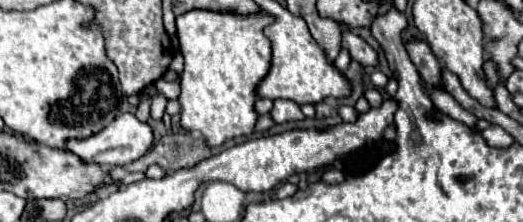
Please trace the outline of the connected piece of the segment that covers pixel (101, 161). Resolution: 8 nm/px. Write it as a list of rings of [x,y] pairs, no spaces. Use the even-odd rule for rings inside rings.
[[[122,113],[118,115],[106,129],[102,129],[100,133],[82,139],[82,141],[68,141],[64,149],[70,149],[72,153],[76,153],[80,159],[88,161],[88,163],[98,163],[98,165],[128,165],[136,159],[140,159],[154,143],[154,135],[148,123],[138,121],[132,113]]]

